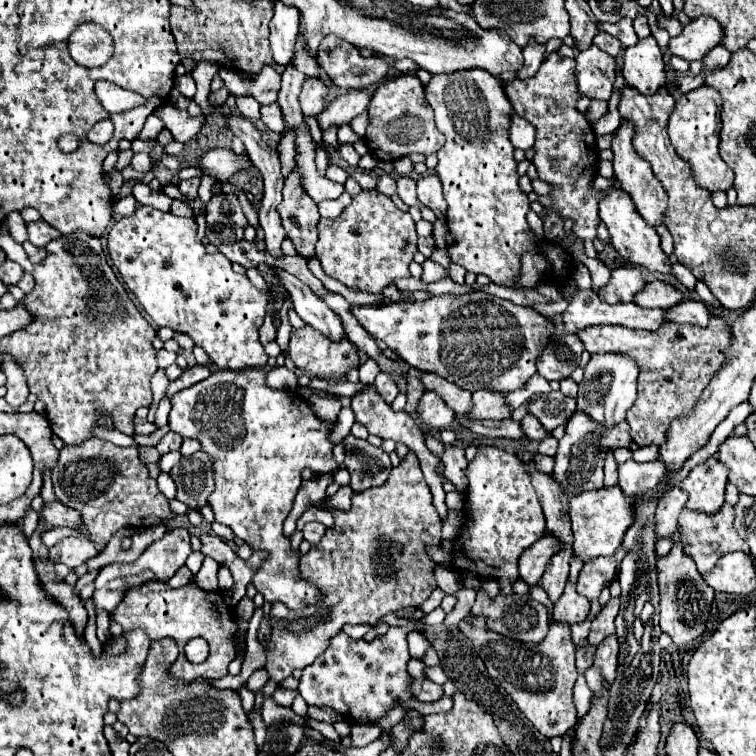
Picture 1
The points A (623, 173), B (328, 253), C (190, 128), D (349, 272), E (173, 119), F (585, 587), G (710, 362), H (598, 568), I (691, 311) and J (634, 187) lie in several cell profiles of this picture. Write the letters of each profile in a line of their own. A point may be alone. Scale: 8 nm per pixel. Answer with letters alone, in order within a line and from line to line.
A J
B D
C E
F H
G
I

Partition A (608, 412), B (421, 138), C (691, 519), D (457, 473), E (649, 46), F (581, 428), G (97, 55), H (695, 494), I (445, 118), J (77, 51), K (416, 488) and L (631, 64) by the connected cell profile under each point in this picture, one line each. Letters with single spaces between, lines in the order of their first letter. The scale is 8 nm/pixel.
A
B
C
D
E L
F
G J
H
I
K

